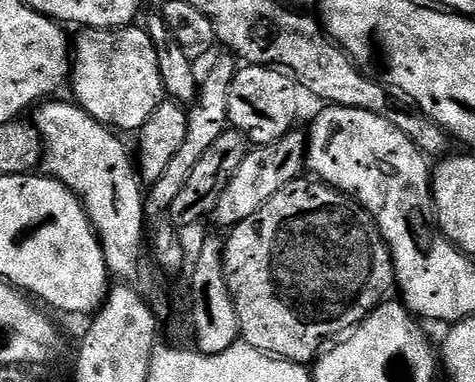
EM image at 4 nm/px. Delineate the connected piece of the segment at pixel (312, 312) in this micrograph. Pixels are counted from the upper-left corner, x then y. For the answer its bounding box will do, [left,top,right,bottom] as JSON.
[224,177,396,365]

